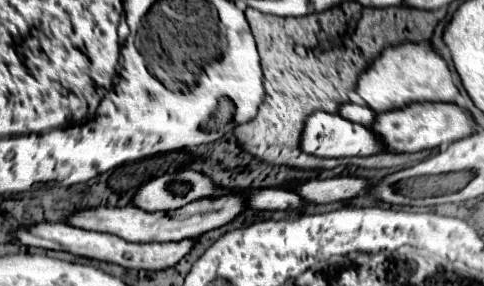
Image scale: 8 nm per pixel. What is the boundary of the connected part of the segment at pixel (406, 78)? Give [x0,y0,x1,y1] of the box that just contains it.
[355,42,459,112]

